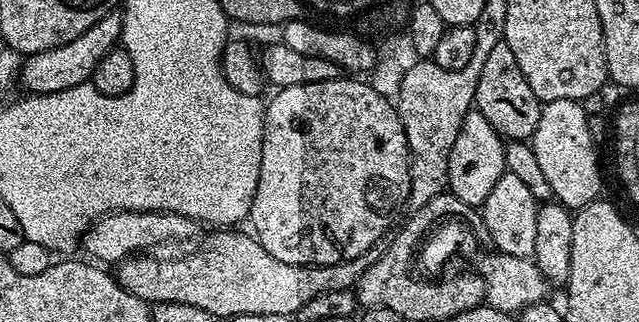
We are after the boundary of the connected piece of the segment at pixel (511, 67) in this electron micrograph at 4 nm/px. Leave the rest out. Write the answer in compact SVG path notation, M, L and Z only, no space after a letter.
M504 41L494 44L494 49L482 68L482 76L478 76L475 109L480 110L482 116L490 120L490 124L494 124L501 138L523 142L530 140L538 128L541 105L540 98L534 96L534 91L530 89L526 76L522 76L522 68L518 68L514 52L510 52Z

